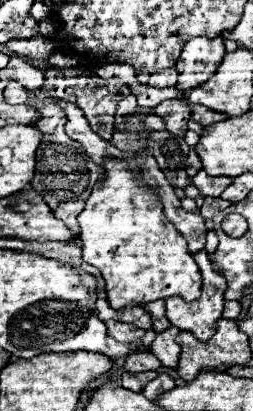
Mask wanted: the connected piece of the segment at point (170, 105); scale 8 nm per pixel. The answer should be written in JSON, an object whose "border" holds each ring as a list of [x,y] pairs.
{"border":[[[165,100],[153,108],[153,114],[165,120],[165,126],[175,136],[185,136],[187,120],[191,116],[191,106],[181,100]]]}

